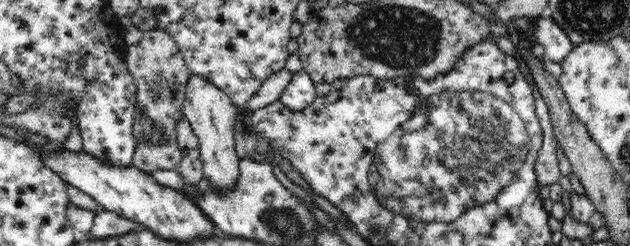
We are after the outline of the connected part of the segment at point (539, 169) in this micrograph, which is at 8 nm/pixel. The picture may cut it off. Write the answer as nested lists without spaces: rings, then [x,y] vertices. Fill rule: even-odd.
[[[533,77],[531,78],[531,86],[534,94],[534,103],[536,104],[536,115],[540,120],[543,131],[542,147],[539,149],[536,163],[534,164],[534,171],[538,184],[540,186],[549,186],[558,182],[562,176],[557,153],[555,153],[557,149],[555,148],[555,136],[547,105],[543,102],[544,98],[541,97],[541,91],[537,89]]]

